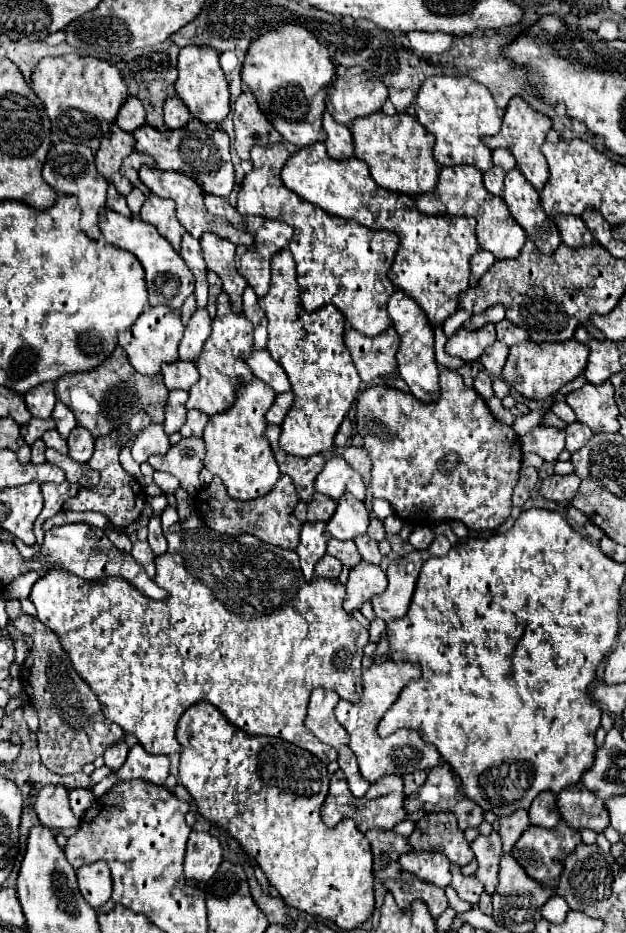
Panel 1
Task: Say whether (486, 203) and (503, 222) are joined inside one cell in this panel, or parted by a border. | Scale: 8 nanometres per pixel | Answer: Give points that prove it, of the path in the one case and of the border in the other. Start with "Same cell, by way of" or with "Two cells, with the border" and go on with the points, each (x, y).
Same cell, by way of (489, 217)

